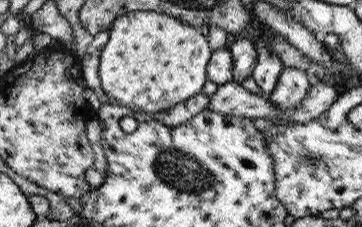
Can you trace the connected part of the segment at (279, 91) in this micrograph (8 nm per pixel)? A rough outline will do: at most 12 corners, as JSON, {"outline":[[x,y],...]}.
{"outline":[[282,67],[269,101],[279,111],[306,97],[302,70]]}

